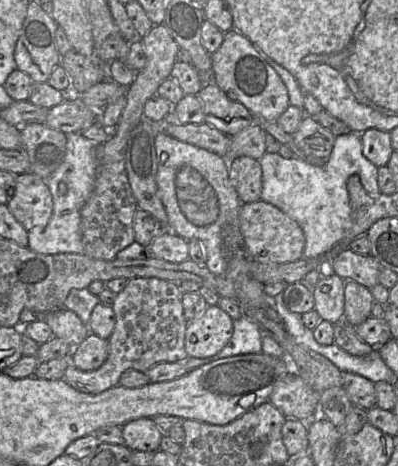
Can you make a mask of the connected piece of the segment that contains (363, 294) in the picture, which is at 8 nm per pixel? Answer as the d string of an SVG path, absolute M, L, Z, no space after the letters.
M345 280L344 320L355 327L371 316L375 303L371 290L354 280Z

